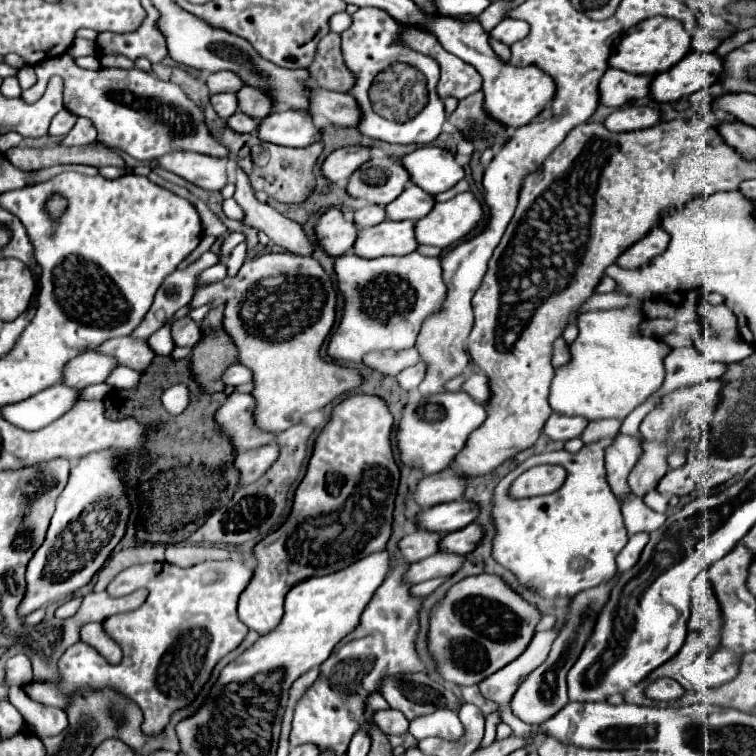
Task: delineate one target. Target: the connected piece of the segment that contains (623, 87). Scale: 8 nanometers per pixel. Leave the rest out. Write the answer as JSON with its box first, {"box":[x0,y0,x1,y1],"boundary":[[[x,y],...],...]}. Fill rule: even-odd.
{"box":[598,68,652,108],"boundary":[[[608,68],[598,84],[600,104],[608,108],[622,108],[648,96],[652,76],[634,76],[622,70]]]}

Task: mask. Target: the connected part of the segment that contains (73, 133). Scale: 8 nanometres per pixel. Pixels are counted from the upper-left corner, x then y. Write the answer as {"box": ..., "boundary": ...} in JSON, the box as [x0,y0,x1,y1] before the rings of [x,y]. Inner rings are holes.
{"box":[61,117,97,146],"boundary":[[[79,117],[67,134],[61,141],[65,146],[83,146],[95,142],[97,139],[97,131],[92,122],[84,117]]]}

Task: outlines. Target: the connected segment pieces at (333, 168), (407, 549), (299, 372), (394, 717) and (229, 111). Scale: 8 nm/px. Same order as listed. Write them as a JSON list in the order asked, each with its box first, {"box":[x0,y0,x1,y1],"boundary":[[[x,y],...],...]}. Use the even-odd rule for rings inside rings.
[{"box":[320,146,370,184],"boundary":[[[364,146],[338,148],[330,156],[326,156],[326,160],[322,162],[322,166],[320,166],[322,176],[334,184],[346,182],[350,178],[350,174],[368,160],[368,156],[370,156],[370,150]]]},{"box":[398,530,442,564],"boundary":[[[416,530],[416,532],[404,536],[398,542],[400,556],[408,564],[418,562],[422,558],[428,558],[428,556],[438,552],[438,540],[440,538],[442,538],[442,534],[432,534],[432,532],[426,532],[426,530]]]},{"box":[192,252,362,432],"boundary":[[[290,252],[262,254],[260,258],[250,258],[242,264],[240,272],[234,278],[226,278],[224,282],[202,288],[192,298],[192,302],[194,306],[224,306],[224,330],[238,350],[240,364],[252,370],[254,390],[250,394],[256,402],[252,418],[254,426],[262,432],[284,432],[286,428],[298,424],[306,412],[320,410],[340,394],[360,386],[362,378],[356,370],[334,364],[320,354],[322,344],[334,324],[336,286],[332,286],[332,278],[314,258],[304,258]]]},{"box":[372,710,408,734],"boundary":[[[378,710],[372,714],[372,722],[380,726],[384,734],[404,734],[408,730],[408,720],[398,710]]]},{"box":[210,94,236,118],"boundary":[[[214,94],[210,96],[210,104],[220,114],[220,118],[230,118],[236,112],[236,94]]]}]

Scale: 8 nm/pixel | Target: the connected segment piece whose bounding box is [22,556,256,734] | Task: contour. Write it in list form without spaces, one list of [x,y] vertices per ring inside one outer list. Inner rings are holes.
[[[253,556],[251,561],[245,559],[202,562],[192,568],[178,568],[168,562],[126,568],[110,582],[108,590],[148,588],[150,594],[140,608],[114,614],[104,622],[104,630],[122,648],[122,662],[118,666],[104,662],[86,642],[76,642],[60,656],[58,676],[48,682],[26,684],[24,694],[44,706],[66,710],[82,688],[112,688],[140,706],[144,714],[142,732],[162,732],[170,714],[192,702],[214,664],[234,650],[248,632],[236,614],[238,596],[250,582],[256,565]]]

